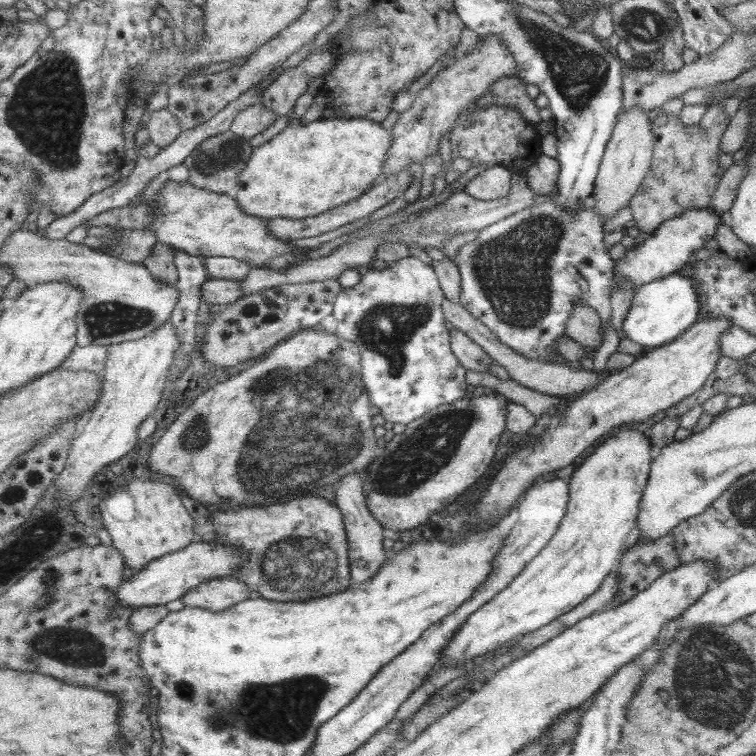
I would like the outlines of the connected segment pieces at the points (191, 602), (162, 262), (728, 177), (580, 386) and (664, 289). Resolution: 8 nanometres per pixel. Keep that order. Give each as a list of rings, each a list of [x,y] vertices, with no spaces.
[[[223,577],[202,583],[183,599],[187,607],[201,607],[214,612],[224,612],[245,602],[252,596],[252,588],[238,577]]]
[[[160,241],[144,263],[158,280],[177,285],[181,279],[177,265],[177,251],[174,246]]]
[[[746,160],[733,163],[718,181],[716,192],[711,198],[708,210],[714,211],[718,216],[727,216],[734,199],[738,194],[739,184],[745,175]]]
[[[445,301],[445,315],[446,318],[453,324],[454,328],[465,332],[478,346],[481,346],[486,354],[500,367],[503,367],[509,374],[509,378],[516,380],[522,386],[537,390],[538,392],[550,395],[569,398],[576,397],[577,395],[584,394],[592,390],[594,386],[598,385],[601,381],[601,376],[596,371],[584,369],[572,369],[568,366],[561,364],[546,364],[540,360],[526,360],[522,358],[516,351],[513,351],[509,346],[500,342],[496,335],[490,332],[487,326],[484,326],[477,318],[474,318],[460,302]]]
[[[672,273],[658,280],[647,282],[635,290],[631,307],[622,323],[625,338],[640,344],[646,350],[671,343],[703,317],[698,286],[690,277]]]

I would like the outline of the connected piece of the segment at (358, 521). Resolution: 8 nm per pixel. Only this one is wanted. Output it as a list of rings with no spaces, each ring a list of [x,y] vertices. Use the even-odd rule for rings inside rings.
[[[360,473],[349,474],[348,478],[344,477],[338,486],[336,486],[335,502],[341,507],[342,512],[345,514],[345,523],[348,526],[349,531],[349,543],[350,550],[349,553],[353,558],[354,566],[354,581],[360,584],[366,584],[366,582],[372,580],[382,572],[382,566],[384,563],[388,562],[390,552],[386,551],[386,546],[384,546],[384,538],[390,535],[388,529],[374,516],[374,513],[370,510],[368,504],[368,497],[364,492],[364,477]]]

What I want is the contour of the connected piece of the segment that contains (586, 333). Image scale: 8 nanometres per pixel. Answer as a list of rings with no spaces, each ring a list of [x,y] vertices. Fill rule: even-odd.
[[[576,303],[573,308],[565,326],[565,334],[584,347],[592,347],[588,356],[593,359],[603,341],[602,321],[598,313],[587,304]]]

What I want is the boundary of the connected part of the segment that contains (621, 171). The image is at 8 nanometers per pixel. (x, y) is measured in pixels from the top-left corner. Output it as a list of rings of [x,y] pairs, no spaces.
[[[638,105],[632,107],[630,111],[620,112],[593,188],[593,198],[595,198],[593,209],[606,221],[625,206],[629,206],[630,199],[645,180],[646,173],[652,167],[654,142],[652,122],[649,120],[648,113],[644,113]]]

